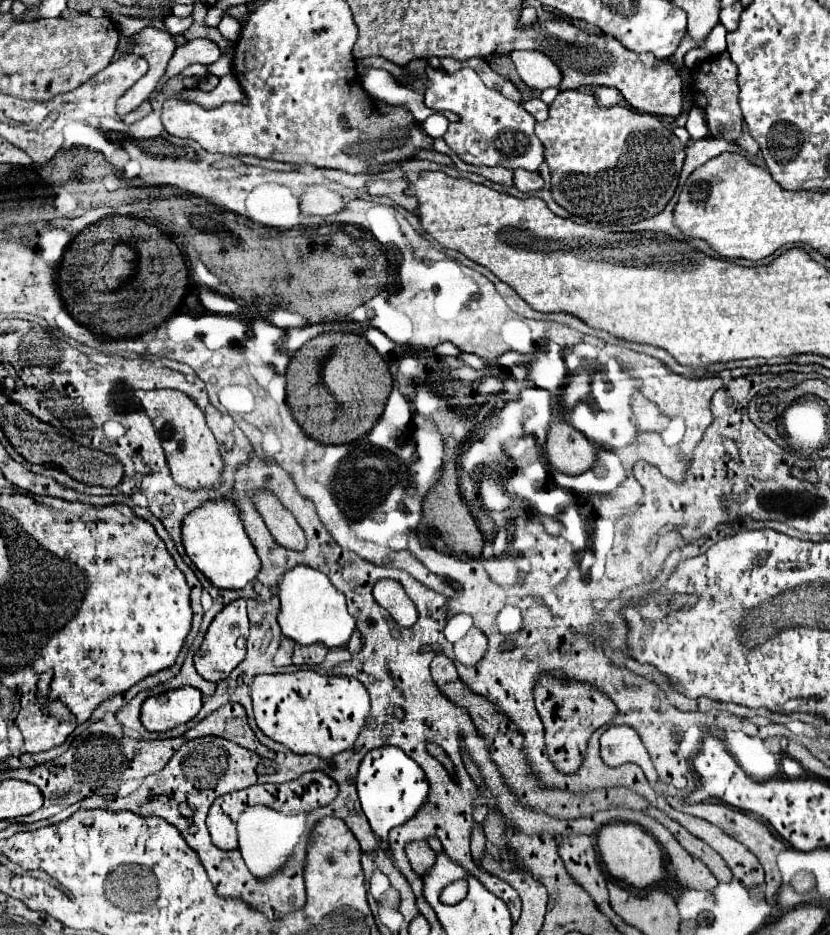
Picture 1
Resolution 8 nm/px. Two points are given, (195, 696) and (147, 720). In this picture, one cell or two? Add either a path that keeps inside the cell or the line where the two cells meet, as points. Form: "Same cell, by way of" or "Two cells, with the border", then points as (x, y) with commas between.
Same cell, by way of (185, 700), (151, 711)

